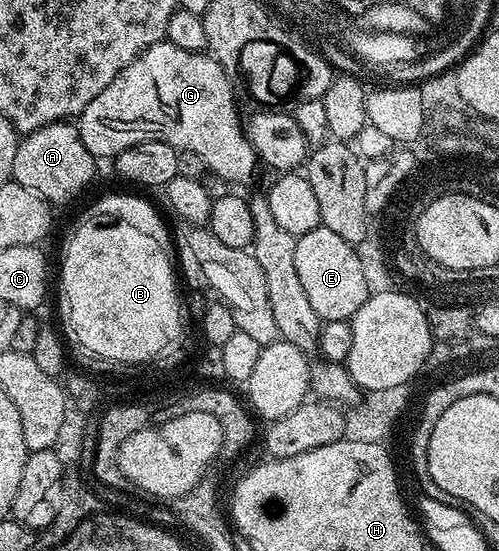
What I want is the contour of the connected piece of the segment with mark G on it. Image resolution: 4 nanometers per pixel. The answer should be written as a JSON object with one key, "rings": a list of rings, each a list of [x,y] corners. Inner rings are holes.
{"rings":[[[169,42],[154,44],[88,102],[76,127],[84,146],[96,158],[113,158],[145,140],[159,140],[179,152],[200,154],[207,169],[220,179],[246,184],[254,176],[256,155],[243,117],[238,117],[234,83],[205,51],[189,52]]]}

